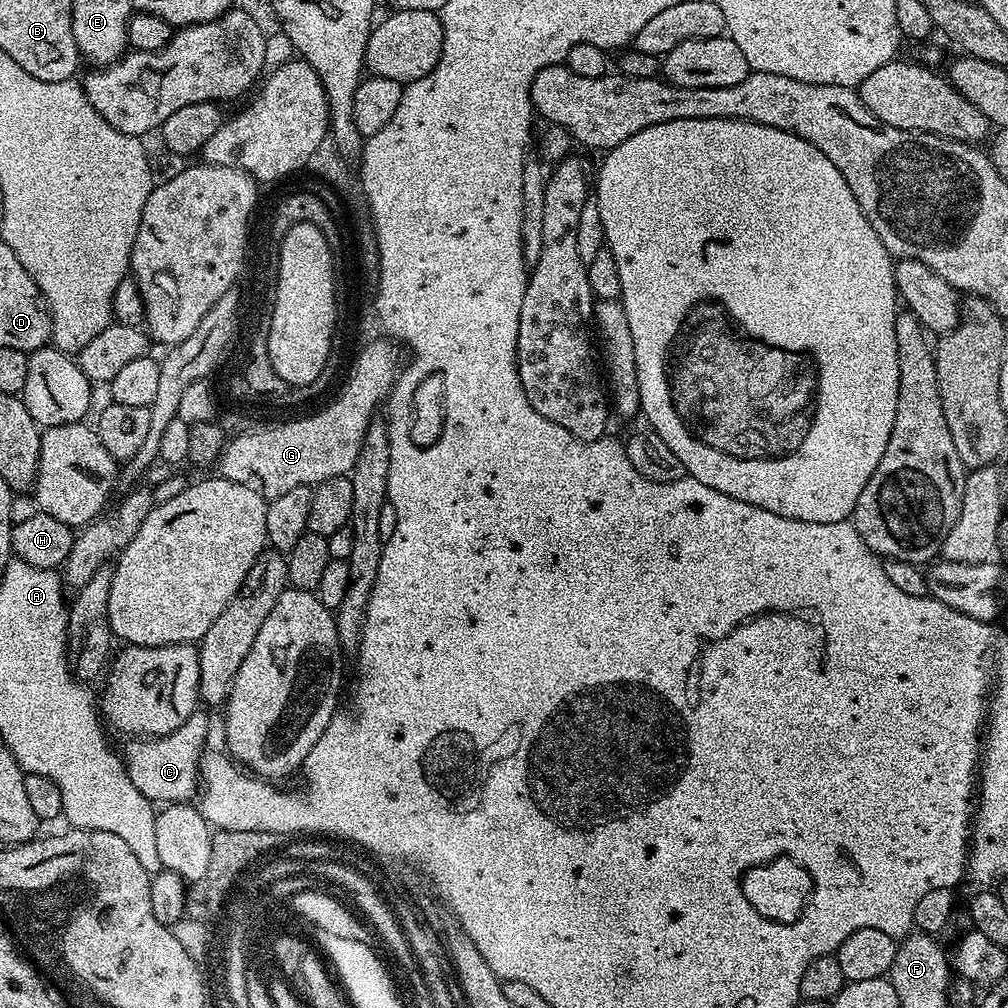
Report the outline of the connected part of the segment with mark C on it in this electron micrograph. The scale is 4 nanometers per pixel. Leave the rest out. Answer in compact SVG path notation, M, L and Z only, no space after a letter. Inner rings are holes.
M197 710L191 718L182 722L182 726L178 726L178 730L165 736L132 738L127 743L124 752L122 748L122 759L130 774L130 782L134 782L134 786L138 786L138 790L145 798L165 805L188 802L197 795L200 786L200 762L204 759L205 751L209 747L208 720L203 716L203 711Z

